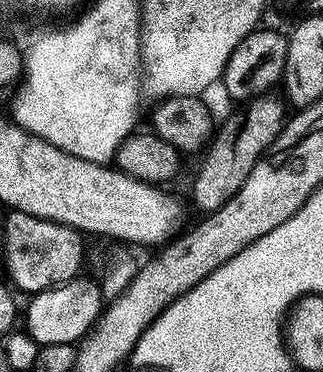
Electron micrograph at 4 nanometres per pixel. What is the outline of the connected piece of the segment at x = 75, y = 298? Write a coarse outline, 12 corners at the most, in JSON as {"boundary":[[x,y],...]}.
{"boundary":[[71,278],[27,299],[39,347],[79,343],[100,321],[99,281]]}

